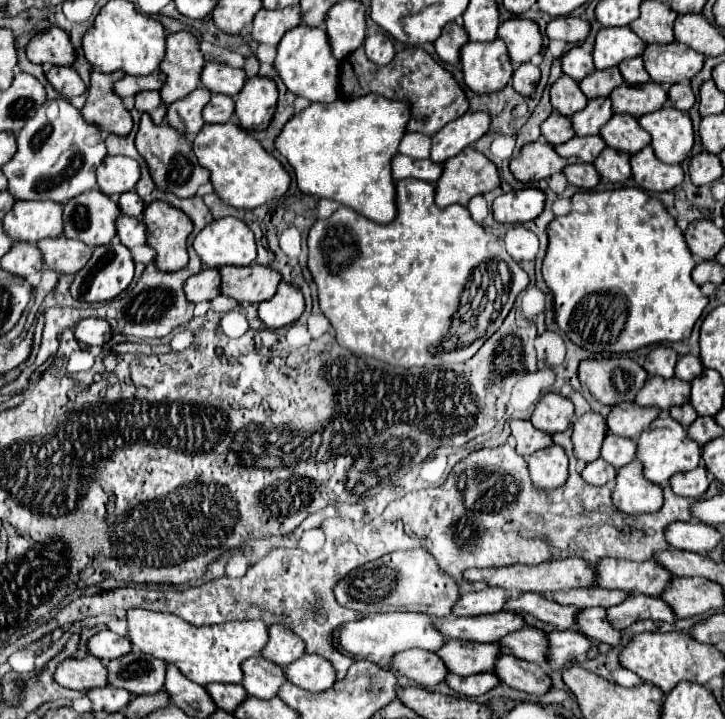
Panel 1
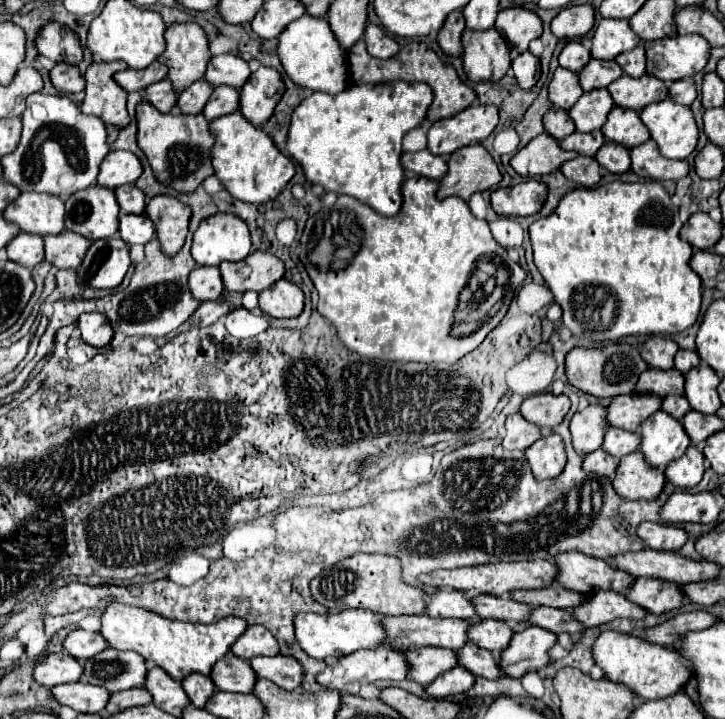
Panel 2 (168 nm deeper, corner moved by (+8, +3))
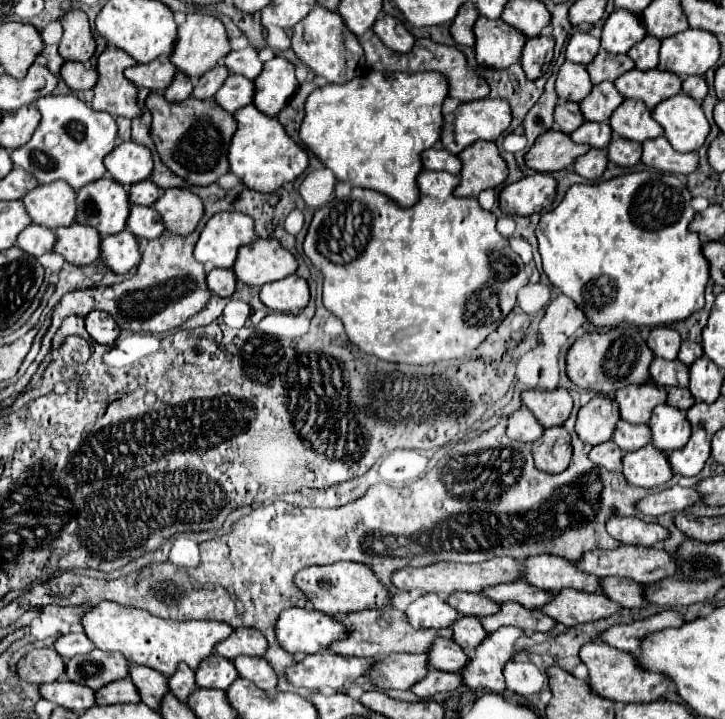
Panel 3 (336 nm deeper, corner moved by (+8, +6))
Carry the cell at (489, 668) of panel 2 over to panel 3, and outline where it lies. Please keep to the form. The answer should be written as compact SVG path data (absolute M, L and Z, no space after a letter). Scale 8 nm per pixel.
M444 637L434 639L434 645L430 645L430 649L426 651L426 657L428 657L428 667L446 673L458 673L462 665L466 665L468 661L468 655L462 649L458 649L458 645L452 639Z

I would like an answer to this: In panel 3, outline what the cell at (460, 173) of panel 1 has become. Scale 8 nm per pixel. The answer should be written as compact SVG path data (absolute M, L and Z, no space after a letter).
M478 141L466 147L462 153L460 185L456 187L456 197L478 197L484 189L496 189L508 177L508 165L498 153L496 143Z

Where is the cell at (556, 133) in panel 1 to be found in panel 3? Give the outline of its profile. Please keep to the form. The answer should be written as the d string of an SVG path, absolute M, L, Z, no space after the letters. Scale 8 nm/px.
M560 101L556 105L554 119L556 119L560 131L564 131L564 133L572 133L574 129L578 129L584 123L580 105L578 103L568 103L568 101Z

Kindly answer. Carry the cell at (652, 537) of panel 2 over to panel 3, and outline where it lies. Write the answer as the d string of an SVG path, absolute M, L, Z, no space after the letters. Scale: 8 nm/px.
M614 515L606 521L606 531L620 541L622 545L654 545L654 543L642 543L642 541L664 541L668 537L668 531L662 525L646 523L638 517L620 517Z

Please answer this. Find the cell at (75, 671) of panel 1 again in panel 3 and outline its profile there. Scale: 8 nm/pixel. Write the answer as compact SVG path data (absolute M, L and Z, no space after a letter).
M32 649L16 665L16 675L28 683L52 683L64 675L64 659L52 649Z

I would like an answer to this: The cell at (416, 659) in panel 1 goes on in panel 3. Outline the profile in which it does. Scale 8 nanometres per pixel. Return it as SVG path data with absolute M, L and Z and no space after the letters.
M322 651L316 655L308 655L296 665L286 669L286 679L294 687L306 689L342 689L346 681L356 681L366 675L374 659L358 659L358 657L338 657L330 651Z

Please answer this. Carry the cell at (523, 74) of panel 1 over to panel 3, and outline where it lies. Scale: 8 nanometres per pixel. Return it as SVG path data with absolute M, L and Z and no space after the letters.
M538 35L538 37L532 37L526 41L524 55L522 55L522 69L528 79L542 77L546 53L548 53L548 61L550 61L552 53L554 53L554 37Z

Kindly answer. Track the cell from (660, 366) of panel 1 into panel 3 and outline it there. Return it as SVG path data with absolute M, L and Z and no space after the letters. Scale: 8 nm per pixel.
M654 327L648 337L648 347L656 357L672 361L680 349L680 335L672 327Z

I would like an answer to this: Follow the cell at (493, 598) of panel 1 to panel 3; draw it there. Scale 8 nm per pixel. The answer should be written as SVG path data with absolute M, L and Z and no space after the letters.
M436 593L420 595L404 613L414 629L444 629L458 619L458 613Z

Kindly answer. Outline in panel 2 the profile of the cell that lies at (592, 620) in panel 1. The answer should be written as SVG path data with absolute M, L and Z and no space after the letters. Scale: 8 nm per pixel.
M534 608L532 616L528 622L524 622L522 626L542 626L554 634L574 634L574 632L584 632L586 628L582 628L582 624L578 624L578 620L574 620L574 616L570 616L570 610L556 610L556 608Z

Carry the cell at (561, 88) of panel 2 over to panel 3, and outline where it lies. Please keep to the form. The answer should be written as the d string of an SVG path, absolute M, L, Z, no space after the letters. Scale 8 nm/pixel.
M566 61L556 77L556 93L564 101L582 101L592 89L592 81L584 65Z

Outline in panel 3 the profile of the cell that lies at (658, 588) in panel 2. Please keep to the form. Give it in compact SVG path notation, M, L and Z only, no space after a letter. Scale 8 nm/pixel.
M604 577L604 579L600 579L600 587L602 587L602 595L606 595L610 601L618 603L620 607L632 609L632 607L646 605L646 601L642 597L644 585L638 585L630 579Z

